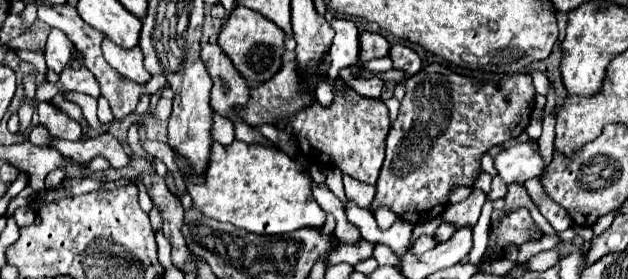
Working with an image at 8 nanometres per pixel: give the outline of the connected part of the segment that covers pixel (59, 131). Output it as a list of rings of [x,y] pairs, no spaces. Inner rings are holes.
[[[50,103],[38,105],[38,121],[44,125],[54,139],[68,139],[78,141],[82,137],[82,127],[78,121],[72,121],[64,111],[54,109]]]

